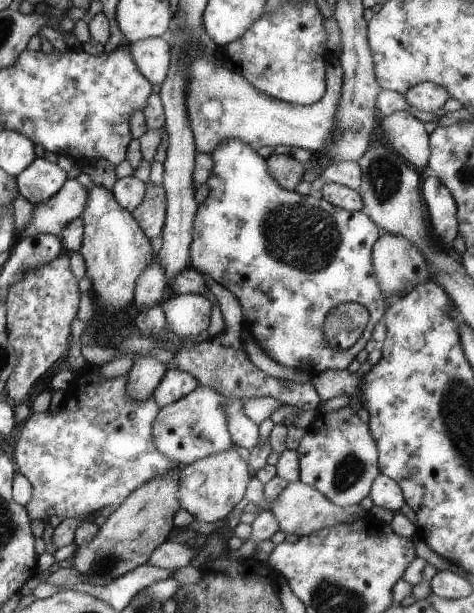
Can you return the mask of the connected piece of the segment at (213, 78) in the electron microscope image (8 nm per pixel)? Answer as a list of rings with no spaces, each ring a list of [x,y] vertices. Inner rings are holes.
[[[190,43],[184,57],[184,67],[188,69],[188,85],[184,95],[184,106],[188,115],[195,152],[212,153],[224,139],[240,139],[242,143],[258,150],[263,146],[290,146],[320,153],[328,141],[332,141],[336,131],[336,109],[340,101],[343,72],[339,59],[334,56],[325,71],[325,91],[319,101],[311,105],[285,103],[258,91],[248,84],[238,73],[228,71],[226,66],[216,65],[212,57],[200,53],[196,43]],[[204,101],[216,101],[220,105],[220,119],[205,119],[200,112]]]

